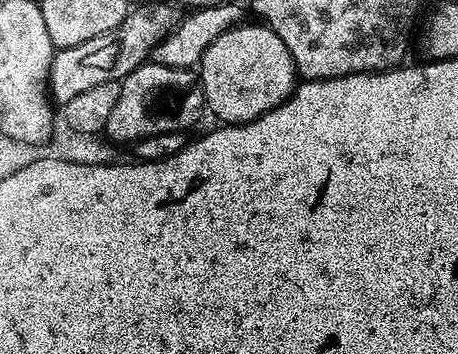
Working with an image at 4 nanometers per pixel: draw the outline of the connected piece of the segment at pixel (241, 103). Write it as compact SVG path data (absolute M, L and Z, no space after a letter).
M238 23L213 39L197 66L206 108L223 123L246 123L265 115L291 96L297 85L289 47L266 23Z

